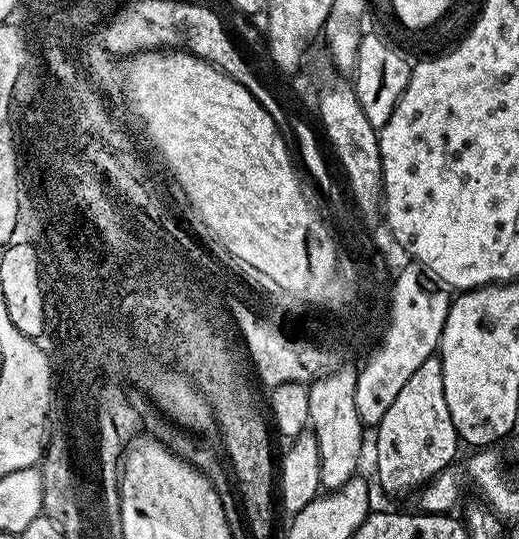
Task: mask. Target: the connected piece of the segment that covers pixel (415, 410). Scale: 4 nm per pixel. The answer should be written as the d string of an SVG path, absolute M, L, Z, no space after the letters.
M438 355L430 356L401 386L401 394L389 406L385 418L374 429L375 468L379 471L379 484L387 492L418 490L443 468L452 467L461 441L449 418L445 406L443 367Z

